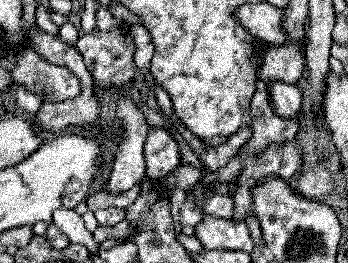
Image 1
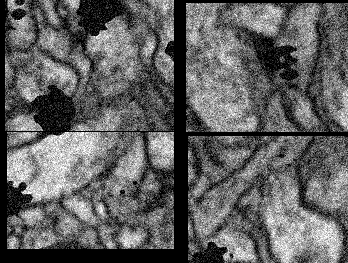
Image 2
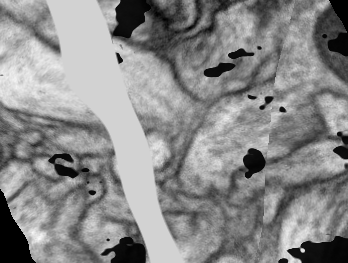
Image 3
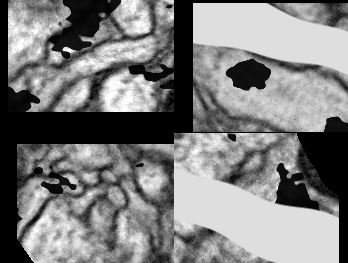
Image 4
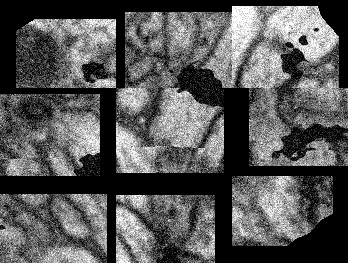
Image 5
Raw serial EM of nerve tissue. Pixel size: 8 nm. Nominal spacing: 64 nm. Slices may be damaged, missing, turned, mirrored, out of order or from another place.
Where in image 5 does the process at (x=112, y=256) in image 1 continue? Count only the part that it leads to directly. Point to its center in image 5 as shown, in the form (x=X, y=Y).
(x=152, y=26)

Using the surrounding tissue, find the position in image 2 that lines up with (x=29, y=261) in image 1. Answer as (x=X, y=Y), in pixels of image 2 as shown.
(x=37, y=243)

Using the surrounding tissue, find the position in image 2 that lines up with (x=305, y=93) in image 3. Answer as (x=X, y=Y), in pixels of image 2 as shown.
(x=212, y=27)

